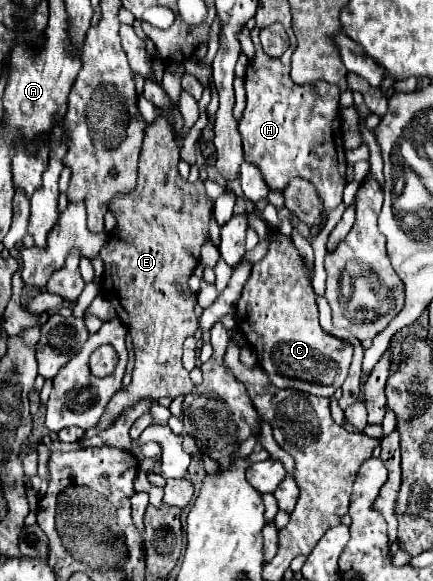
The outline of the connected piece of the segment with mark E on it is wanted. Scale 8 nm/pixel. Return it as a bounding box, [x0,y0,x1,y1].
[84,117,212,437]

